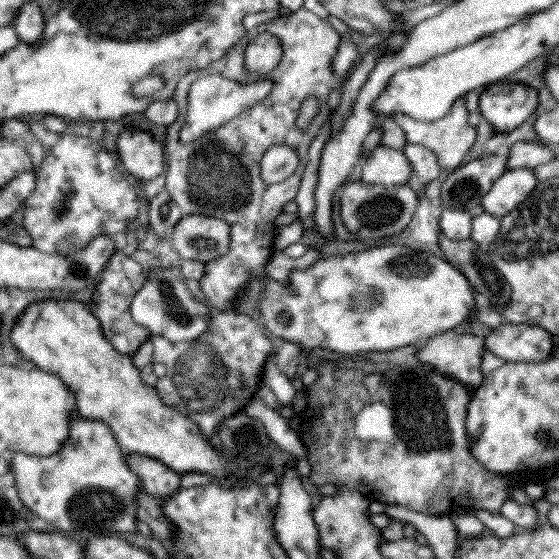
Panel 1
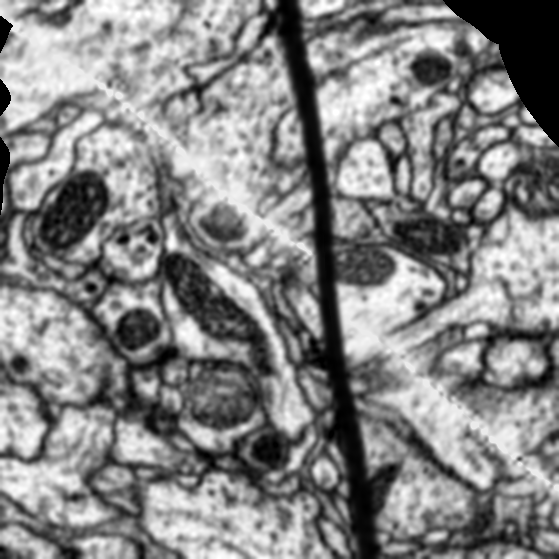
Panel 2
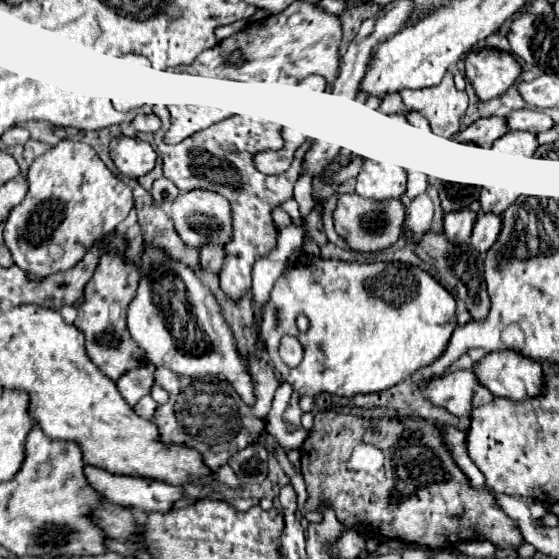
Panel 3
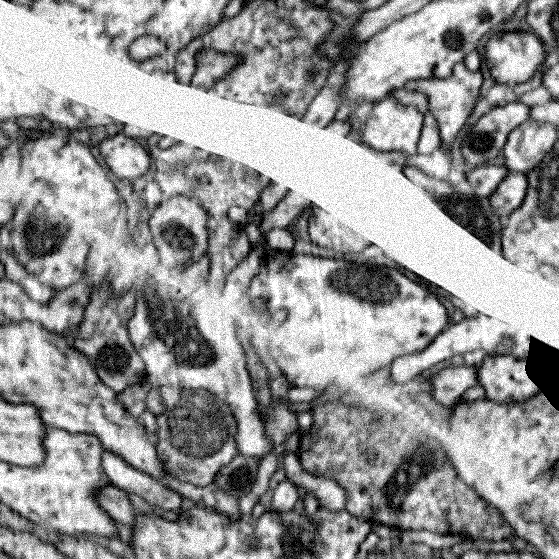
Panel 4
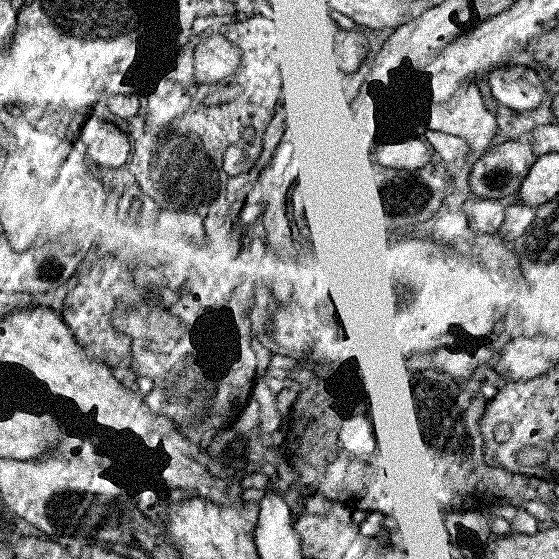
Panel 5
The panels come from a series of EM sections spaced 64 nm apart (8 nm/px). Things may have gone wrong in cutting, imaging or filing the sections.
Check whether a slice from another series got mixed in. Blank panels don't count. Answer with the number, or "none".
none

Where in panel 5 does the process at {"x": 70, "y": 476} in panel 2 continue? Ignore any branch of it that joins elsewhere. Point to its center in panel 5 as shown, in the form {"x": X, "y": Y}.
{"x": 80, "y": 492}

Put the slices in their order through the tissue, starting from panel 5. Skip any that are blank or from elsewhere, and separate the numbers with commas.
5, 1, 3, 4, 2

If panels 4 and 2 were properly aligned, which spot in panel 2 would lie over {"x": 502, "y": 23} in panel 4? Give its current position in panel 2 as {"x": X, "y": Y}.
{"x": 479, "y": 58}

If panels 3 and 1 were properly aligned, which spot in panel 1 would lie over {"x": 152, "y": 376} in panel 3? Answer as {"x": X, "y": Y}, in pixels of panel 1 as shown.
{"x": 153, "y": 350}

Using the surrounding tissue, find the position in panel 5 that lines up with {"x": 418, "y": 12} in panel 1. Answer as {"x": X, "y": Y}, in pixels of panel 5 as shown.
{"x": 422, "y": 2}

